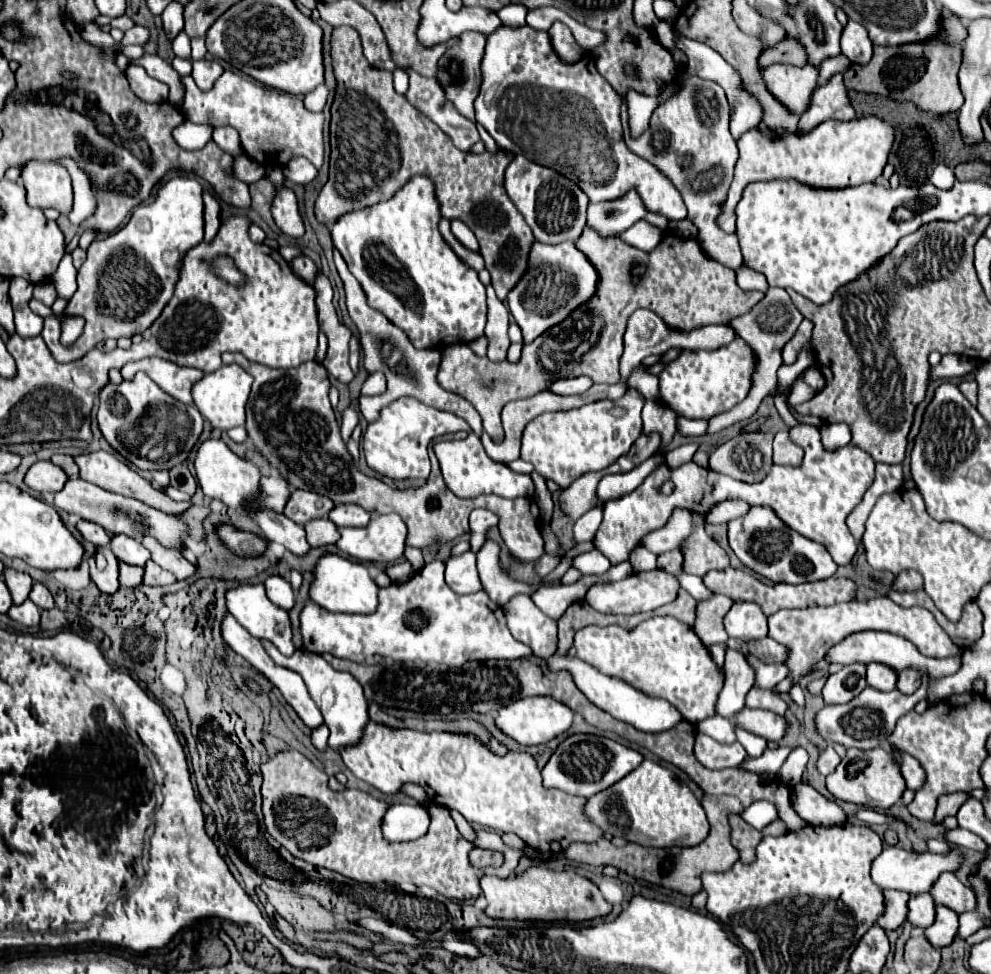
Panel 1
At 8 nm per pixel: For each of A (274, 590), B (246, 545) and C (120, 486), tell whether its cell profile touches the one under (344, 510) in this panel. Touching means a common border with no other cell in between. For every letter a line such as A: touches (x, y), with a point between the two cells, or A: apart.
A: apart
B: apart
C: apart

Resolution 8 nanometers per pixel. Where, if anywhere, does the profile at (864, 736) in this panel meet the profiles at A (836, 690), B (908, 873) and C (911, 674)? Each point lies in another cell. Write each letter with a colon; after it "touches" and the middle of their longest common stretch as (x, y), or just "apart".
A: touches (847, 701)
B: apart
C: touches (913, 691)

